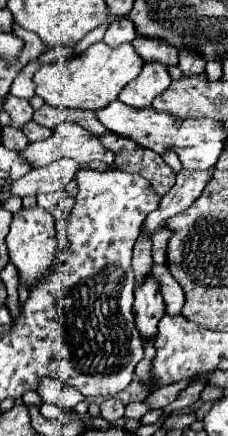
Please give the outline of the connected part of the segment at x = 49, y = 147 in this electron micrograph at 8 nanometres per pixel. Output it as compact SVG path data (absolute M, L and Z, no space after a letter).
M62 122L52 130L48 140L32 142L18 154L30 168L42 168L58 158L72 158L80 166L86 166L92 160L102 160L108 166L114 162L114 152L106 150L94 134L72 122Z

